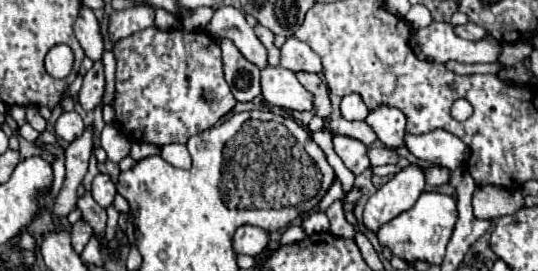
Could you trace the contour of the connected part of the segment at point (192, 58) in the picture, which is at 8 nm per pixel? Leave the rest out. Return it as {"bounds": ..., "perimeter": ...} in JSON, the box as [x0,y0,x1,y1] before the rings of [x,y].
{"bounds":[113,27,237,147],"perimeter":[[[149,27],[127,39],[117,41],[113,53],[117,59],[117,91],[113,107],[117,113],[117,121],[129,131],[133,141],[153,143],[159,147],[169,143],[187,143],[189,137],[213,127],[237,105],[229,85],[223,79],[221,49],[203,31],[159,31],[155,27]]]}

